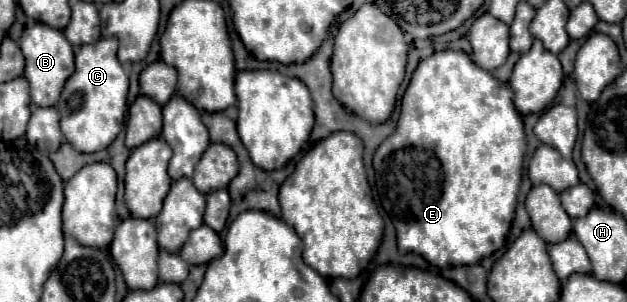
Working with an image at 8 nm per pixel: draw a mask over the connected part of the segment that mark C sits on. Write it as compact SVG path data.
M101 37L91 47L79 47L75 53L75 71L67 79L55 109L61 115L61 131L65 139L81 153L101 151L117 137L123 127L127 109L129 77L117 59L117 39Z

